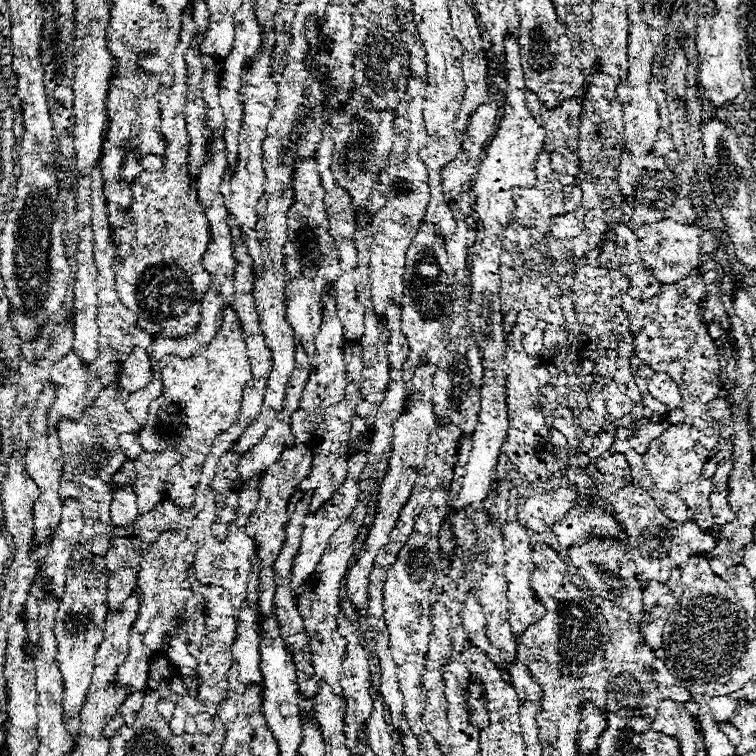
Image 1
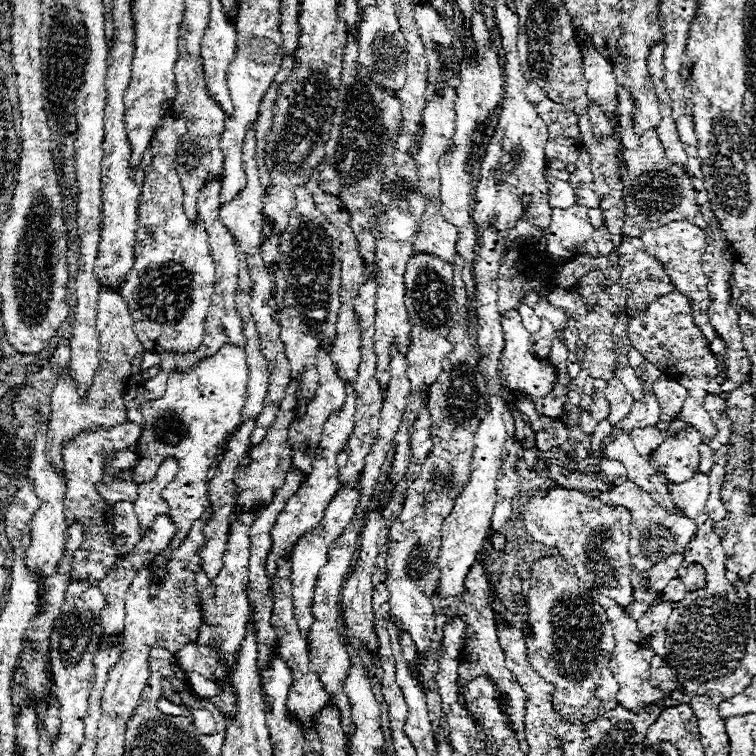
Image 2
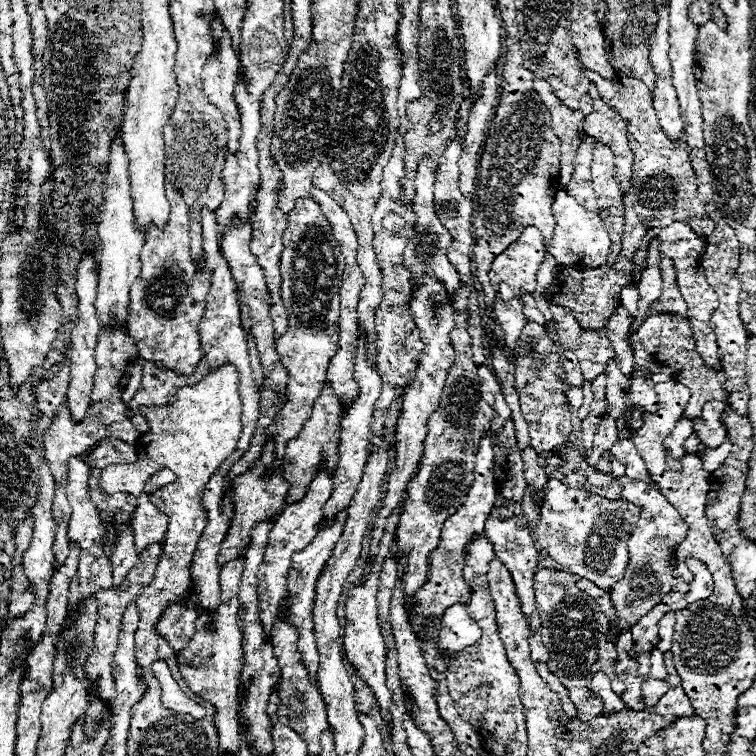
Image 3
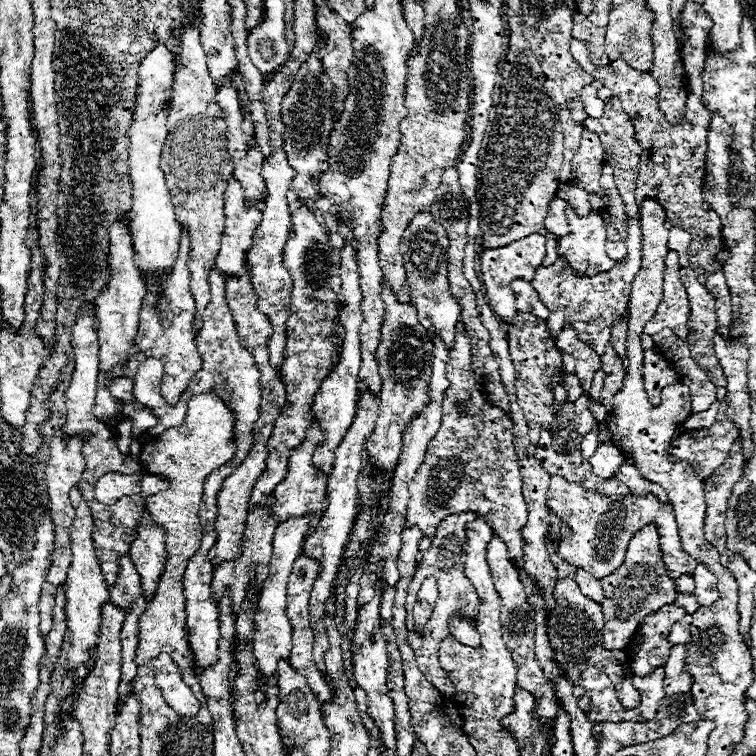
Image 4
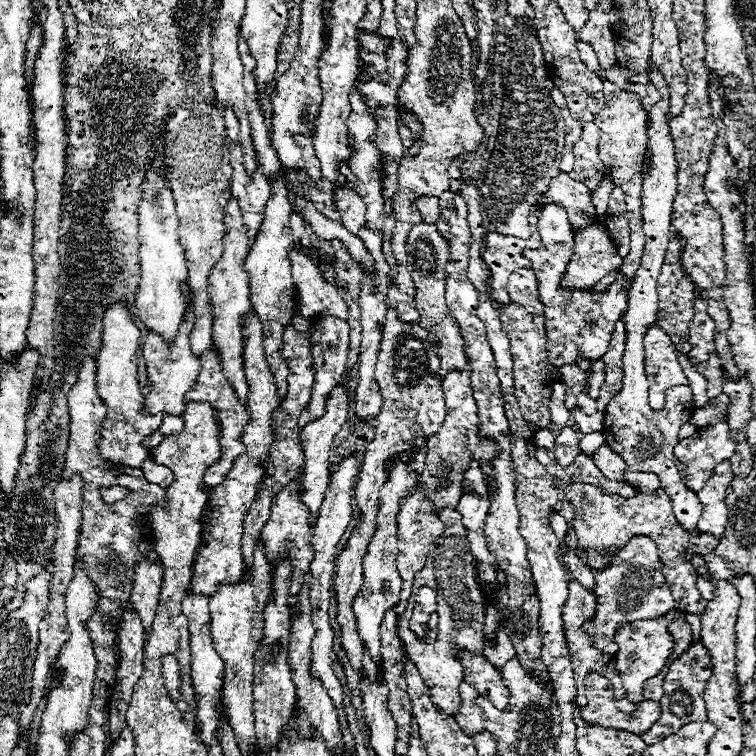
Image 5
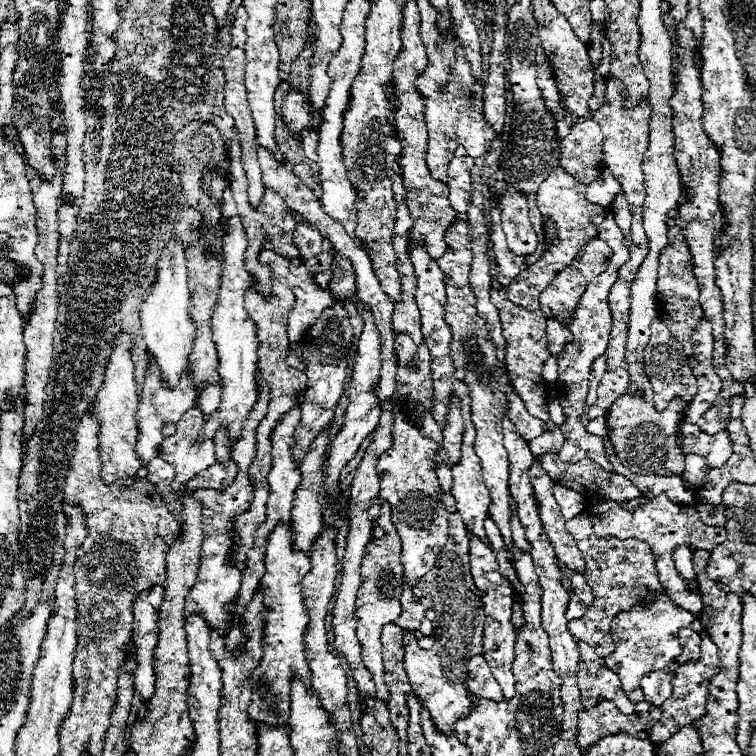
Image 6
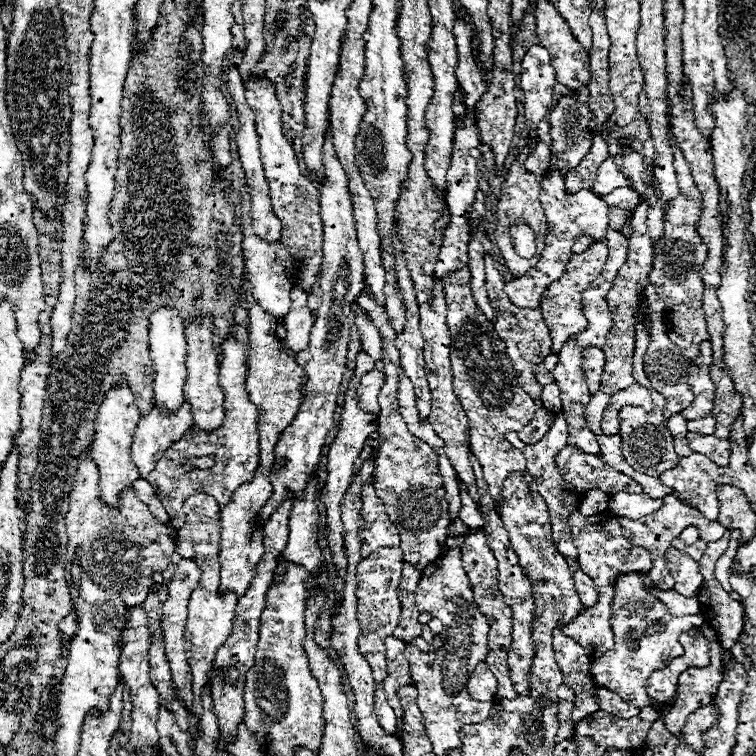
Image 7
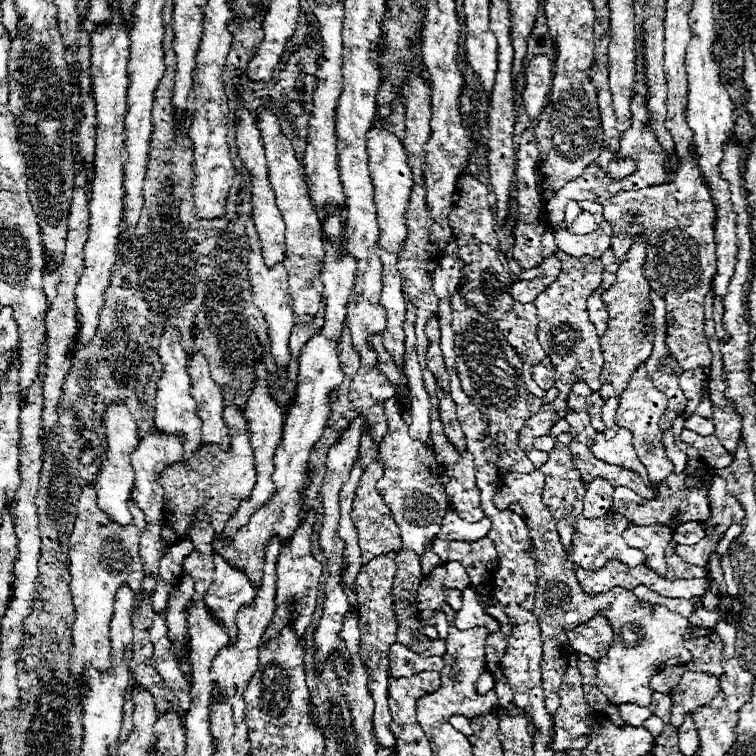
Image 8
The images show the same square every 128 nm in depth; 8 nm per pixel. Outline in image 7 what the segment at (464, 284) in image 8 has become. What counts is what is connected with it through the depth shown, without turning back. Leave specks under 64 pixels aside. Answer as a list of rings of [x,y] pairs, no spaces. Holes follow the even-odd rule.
[[[490,254],[484,256],[484,262],[486,262],[486,292],[488,292],[488,298],[490,298],[490,304],[496,312],[496,332],[498,336],[504,340],[506,344],[506,352],[508,352],[508,358],[512,360],[512,368],[516,372],[516,380],[518,380],[518,386],[534,400],[540,400],[542,396],[542,386],[538,384],[536,376],[534,376],[534,368],[538,364],[544,362],[544,358],[548,354],[552,354],[552,338],[550,338],[550,330],[548,326],[544,324],[544,318],[542,318],[542,312],[540,310],[530,310],[530,308],[516,308],[508,296],[504,294],[504,278],[500,276],[500,272],[494,268],[494,260]]]

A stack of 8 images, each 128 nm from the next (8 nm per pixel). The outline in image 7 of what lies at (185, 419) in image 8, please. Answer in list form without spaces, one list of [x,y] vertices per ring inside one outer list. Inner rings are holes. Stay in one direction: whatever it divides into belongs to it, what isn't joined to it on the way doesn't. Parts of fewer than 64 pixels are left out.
[[[160,306],[156,312],[152,312],[152,316],[148,318],[148,348],[150,348],[150,358],[154,362],[154,370],[156,370],[156,380],[154,380],[154,400],[156,404],[164,406],[168,412],[174,412],[176,408],[180,408],[184,404],[184,384],[186,384],[186,350],[188,350],[188,342],[184,336],[184,322],[180,318],[180,314],[176,312],[176,308],[168,308],[168,306]]]

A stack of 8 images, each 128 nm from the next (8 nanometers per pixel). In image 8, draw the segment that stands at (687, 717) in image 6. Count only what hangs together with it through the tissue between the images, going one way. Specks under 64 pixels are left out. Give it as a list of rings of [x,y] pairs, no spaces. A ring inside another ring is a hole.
[[[692,670],[684,672],[684,676],[680,678],[680,684],[670,694],[672,698],[670,724],[680,728],[680,724],[684,722],[684,714],[694,712],[696,708],[708,704],[708,700],[712,700],[716,692],[720,692],[716,676],[692,672]]]

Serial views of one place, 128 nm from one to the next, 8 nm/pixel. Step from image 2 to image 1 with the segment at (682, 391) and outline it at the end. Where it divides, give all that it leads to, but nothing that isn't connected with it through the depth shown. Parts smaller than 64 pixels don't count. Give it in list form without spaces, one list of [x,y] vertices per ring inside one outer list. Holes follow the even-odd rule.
[[[654,372],[652,374],[652,380],[648,382],[648,392],[662,400],[664,404],[668,404],[668,408],[676,408],[680,404],[680,392],[678,392],[678,386],[676,382],[664,374],[664,372]]]

